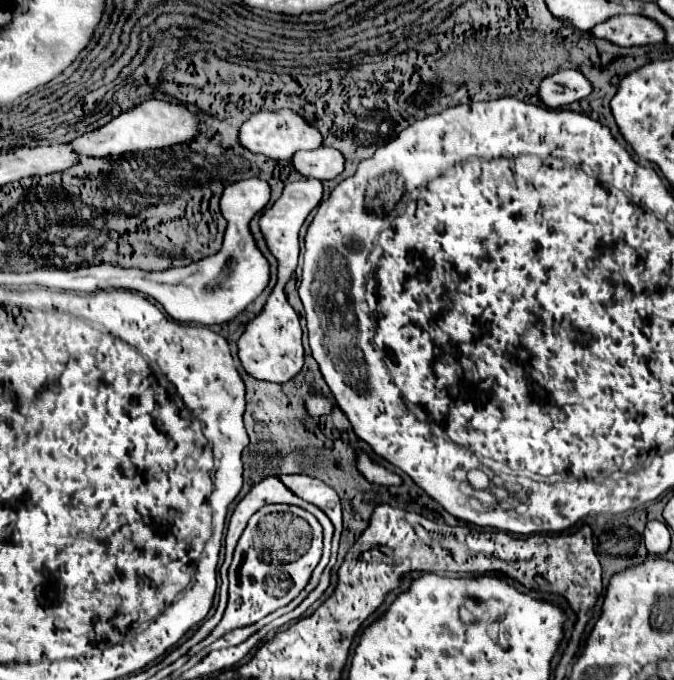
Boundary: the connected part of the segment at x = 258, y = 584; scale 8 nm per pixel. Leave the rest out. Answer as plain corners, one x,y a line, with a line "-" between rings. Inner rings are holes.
264,505
244,529
232,565
228,569
230,589
228,607
216,629
198,645
206,647
232,629
252,625
272,611
288,605
306,587
314,567
322,557
322,525
318,519
296,505

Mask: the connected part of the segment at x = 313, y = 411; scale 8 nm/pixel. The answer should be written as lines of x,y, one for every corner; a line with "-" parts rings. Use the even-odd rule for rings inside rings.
310,395
310,397
306,399
306,409
308,409
310,415
320,417
320,415
330,413
330,403
328,403
322,395

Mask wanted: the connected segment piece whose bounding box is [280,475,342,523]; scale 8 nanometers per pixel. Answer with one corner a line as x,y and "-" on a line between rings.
280,475
280,479
292,493
296,493
304,501
320,507
330,517
330,521
336,521
336,523
342,521
340,497
324,481
308,477
308,475

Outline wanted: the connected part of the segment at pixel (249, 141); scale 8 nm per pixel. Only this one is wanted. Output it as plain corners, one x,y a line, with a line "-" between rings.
280,109
280,111
262,111
252,115
240,129
240,143
254,151
254,153
262,153
266,157
272,159
292,159
292,155
296,151
302,149
318,149
322,147
322,133
310,125
300,113
292,111
292,109

